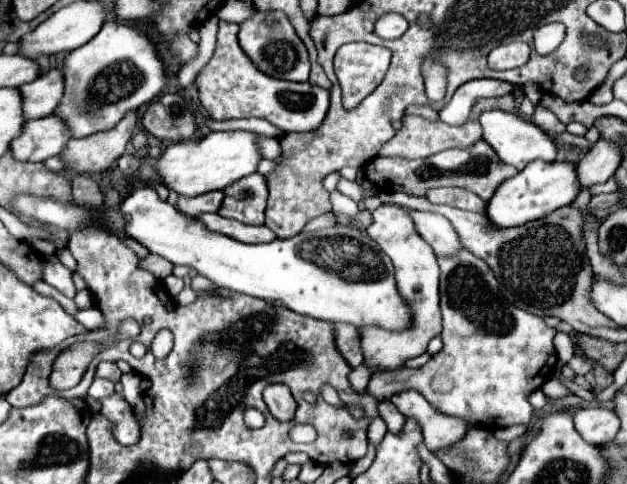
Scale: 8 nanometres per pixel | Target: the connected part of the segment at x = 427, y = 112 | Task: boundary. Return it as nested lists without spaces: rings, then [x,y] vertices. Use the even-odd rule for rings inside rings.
[[[410,105],[406,111],[412,113],[412,115],[422,115],[422,117],[431,121],[436,121],[439,118],[438,112],[430,105]]]

